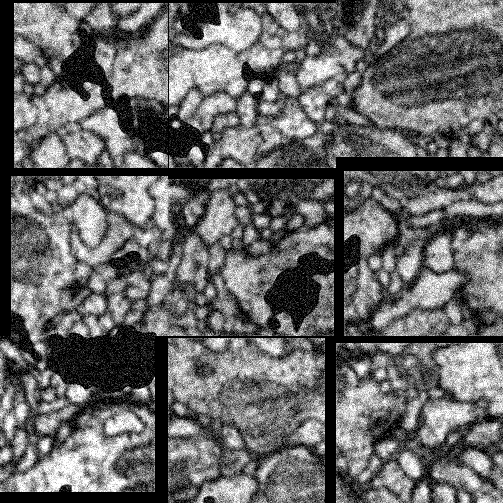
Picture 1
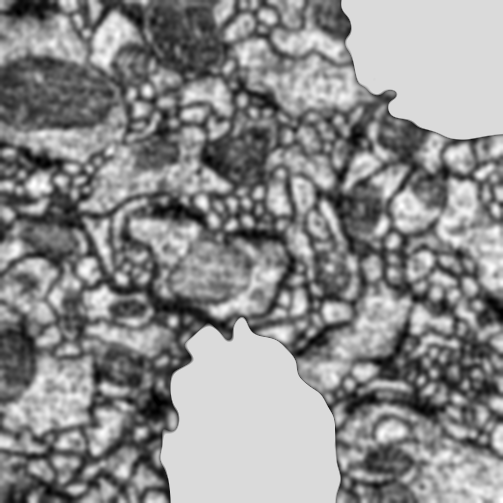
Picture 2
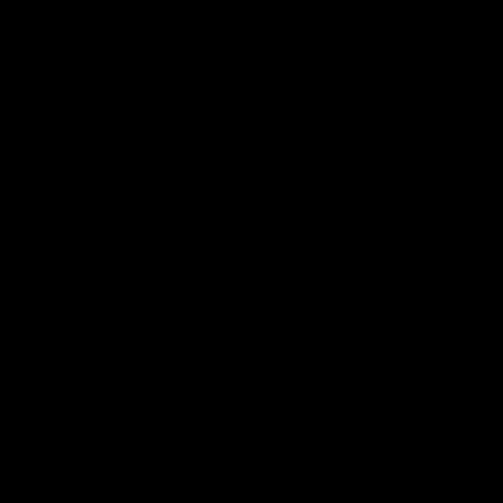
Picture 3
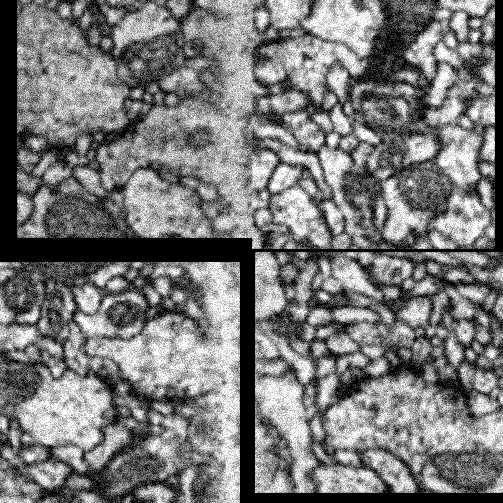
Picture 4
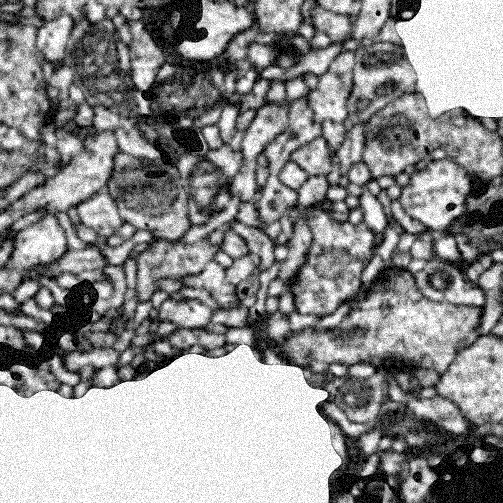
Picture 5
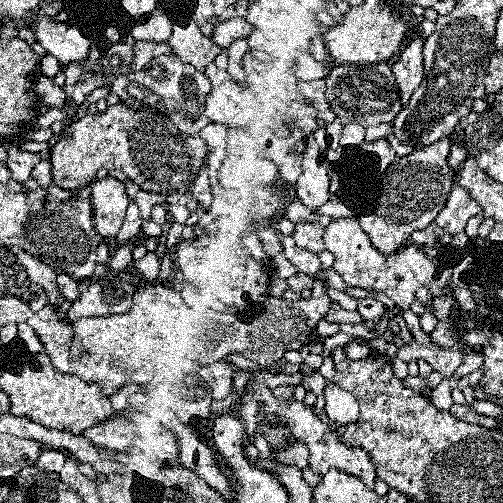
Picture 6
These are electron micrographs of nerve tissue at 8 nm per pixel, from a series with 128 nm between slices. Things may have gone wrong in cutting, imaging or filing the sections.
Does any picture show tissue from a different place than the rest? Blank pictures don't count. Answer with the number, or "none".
none

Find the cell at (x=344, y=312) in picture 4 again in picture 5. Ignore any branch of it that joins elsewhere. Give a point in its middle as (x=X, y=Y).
(x=195, y=315)

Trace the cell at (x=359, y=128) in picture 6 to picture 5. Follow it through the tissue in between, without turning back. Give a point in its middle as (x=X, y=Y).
(x=210, y=133)

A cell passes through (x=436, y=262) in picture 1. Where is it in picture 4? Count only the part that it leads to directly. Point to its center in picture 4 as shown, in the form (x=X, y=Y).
(x=88, y=297)

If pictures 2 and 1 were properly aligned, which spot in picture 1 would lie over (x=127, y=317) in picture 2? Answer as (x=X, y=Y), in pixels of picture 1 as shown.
(x=401, y=312)

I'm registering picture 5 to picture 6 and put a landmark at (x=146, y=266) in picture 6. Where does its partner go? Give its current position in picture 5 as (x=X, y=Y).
(x=400, y=252)

